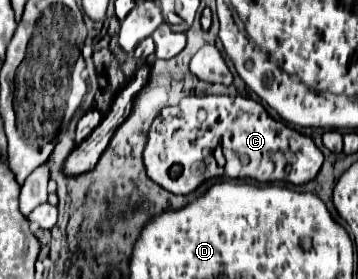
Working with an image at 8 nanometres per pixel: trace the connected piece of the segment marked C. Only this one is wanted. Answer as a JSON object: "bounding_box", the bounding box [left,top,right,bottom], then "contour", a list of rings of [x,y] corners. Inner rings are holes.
{"bounding_box":[144,95,324,195],"contour":[[[240,95],[186,97],[174,107],[164,107],[150,127],[148,143],[144,149],[144,165],[148,177],[174,195],[188,195],[196,191],[204,181],[214,177],[304,185],[318,175],[322,163],[324,155],[314,145],[312,137],[302,135],[282,121],[272,119],[260,103]],[[218,147],[226,159],[226,165],[222,167],[214,159],[214,151]],[[172,165],[182,167],[176,179],[170,177]]]}

